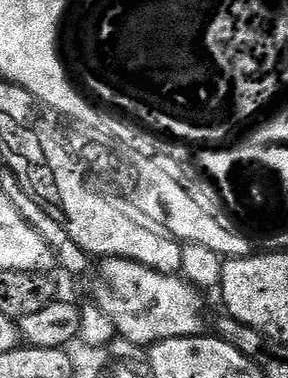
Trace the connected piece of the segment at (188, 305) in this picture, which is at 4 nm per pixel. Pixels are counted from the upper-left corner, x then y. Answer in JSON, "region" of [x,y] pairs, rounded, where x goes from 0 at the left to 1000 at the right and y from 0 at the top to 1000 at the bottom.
{"region":[[[347,685],[347,741],[333,749],[330,799],[351,812],[403,862],[406,889],[472,918],[524,923],[538,907],[580,897],[628,897],[663,886],[712,884],[708,791],[698,762],[656,749],[625,728],[549,722],[462,685]]]}

